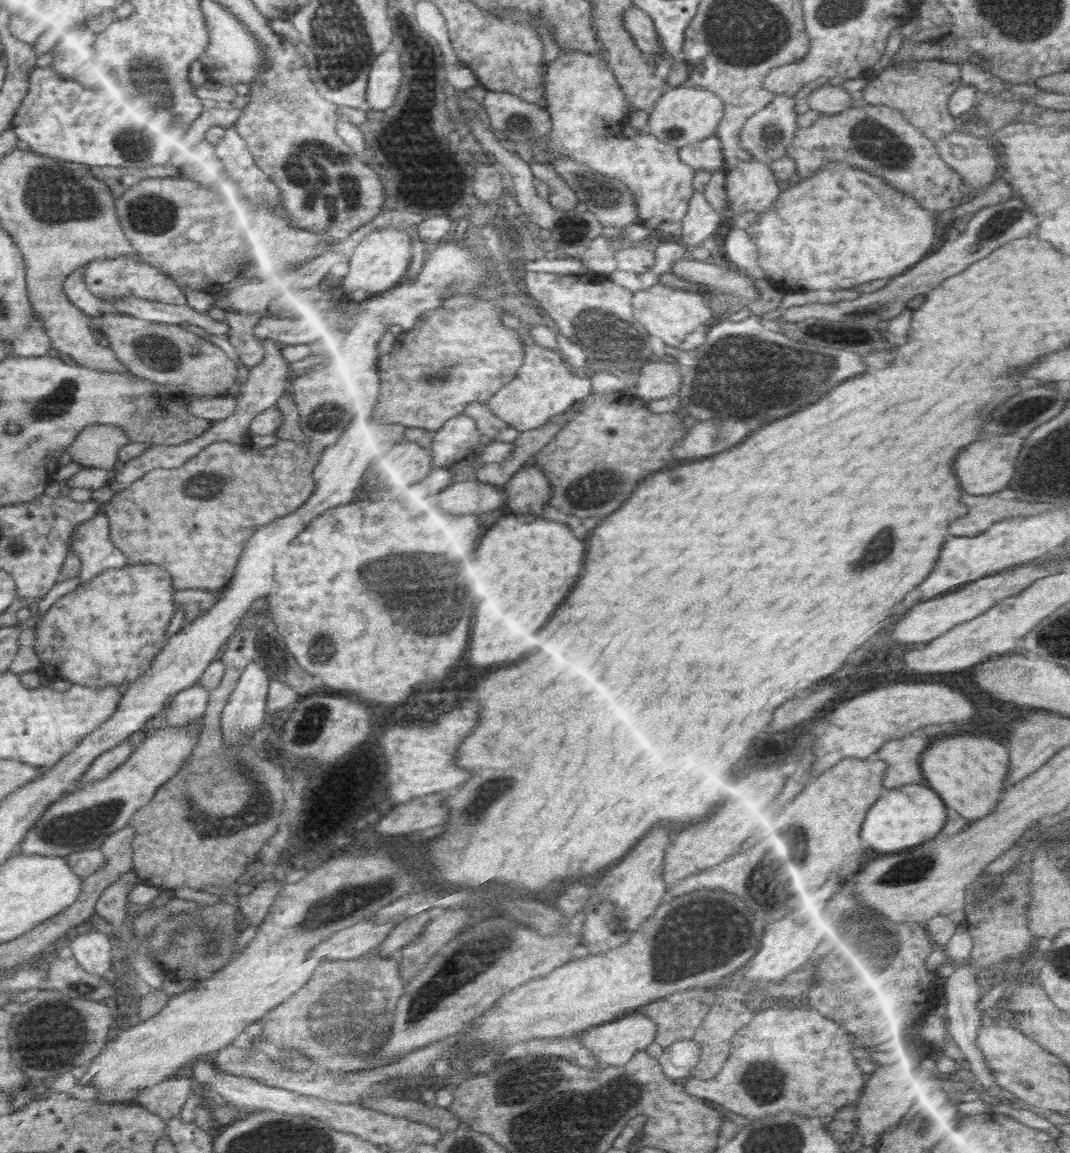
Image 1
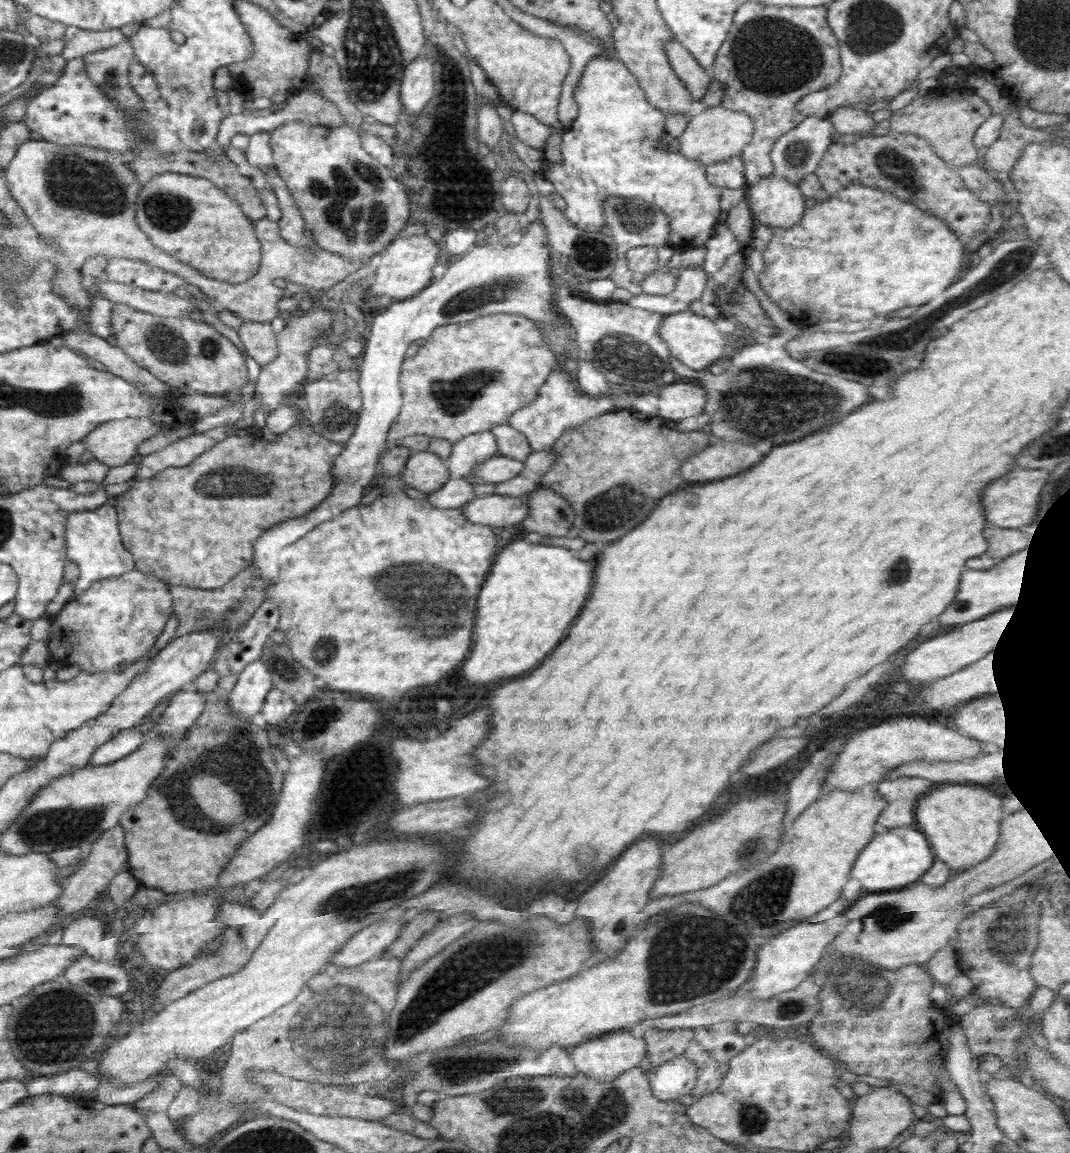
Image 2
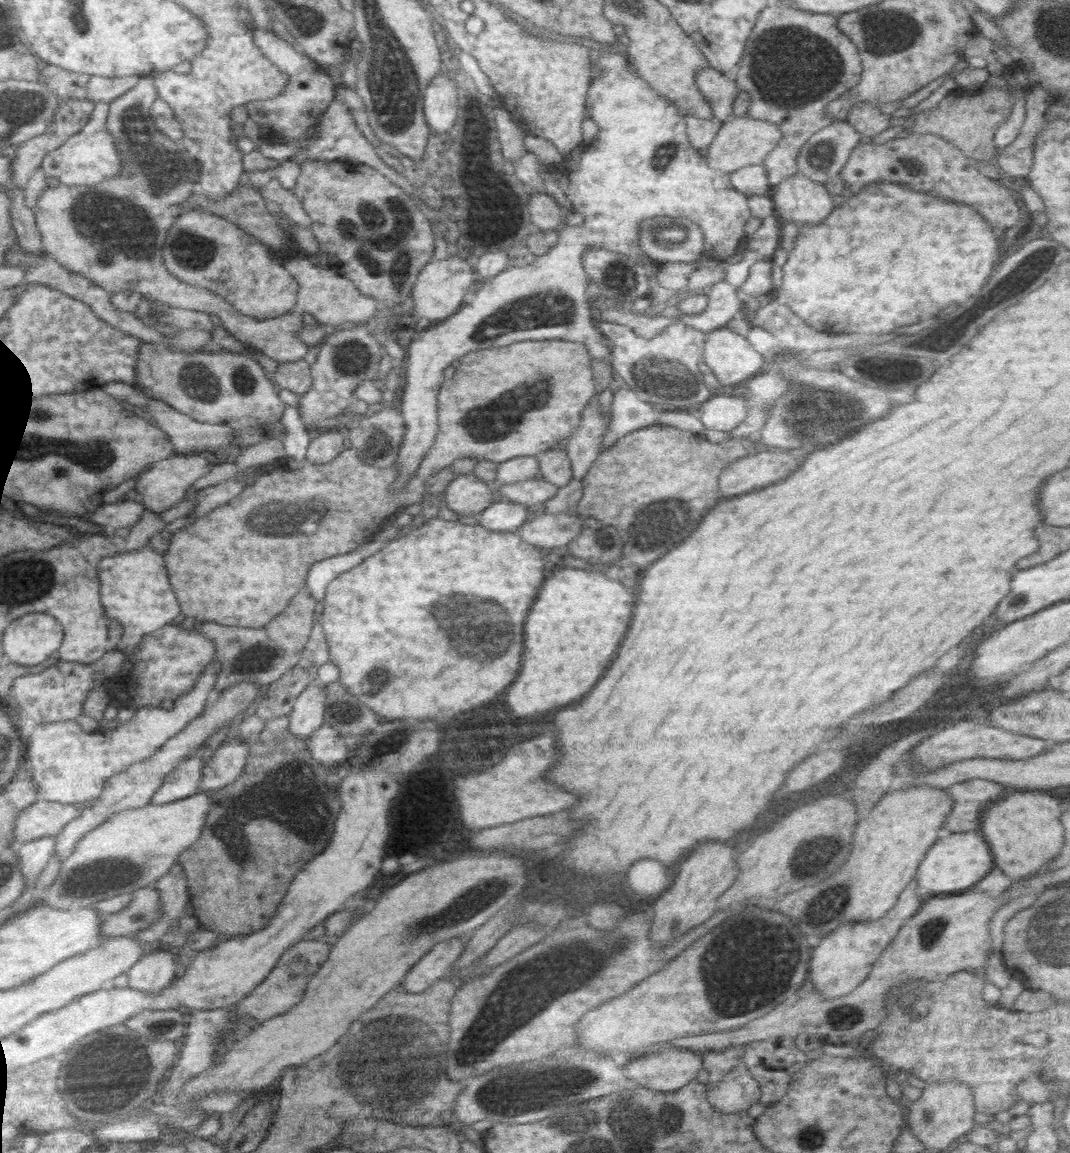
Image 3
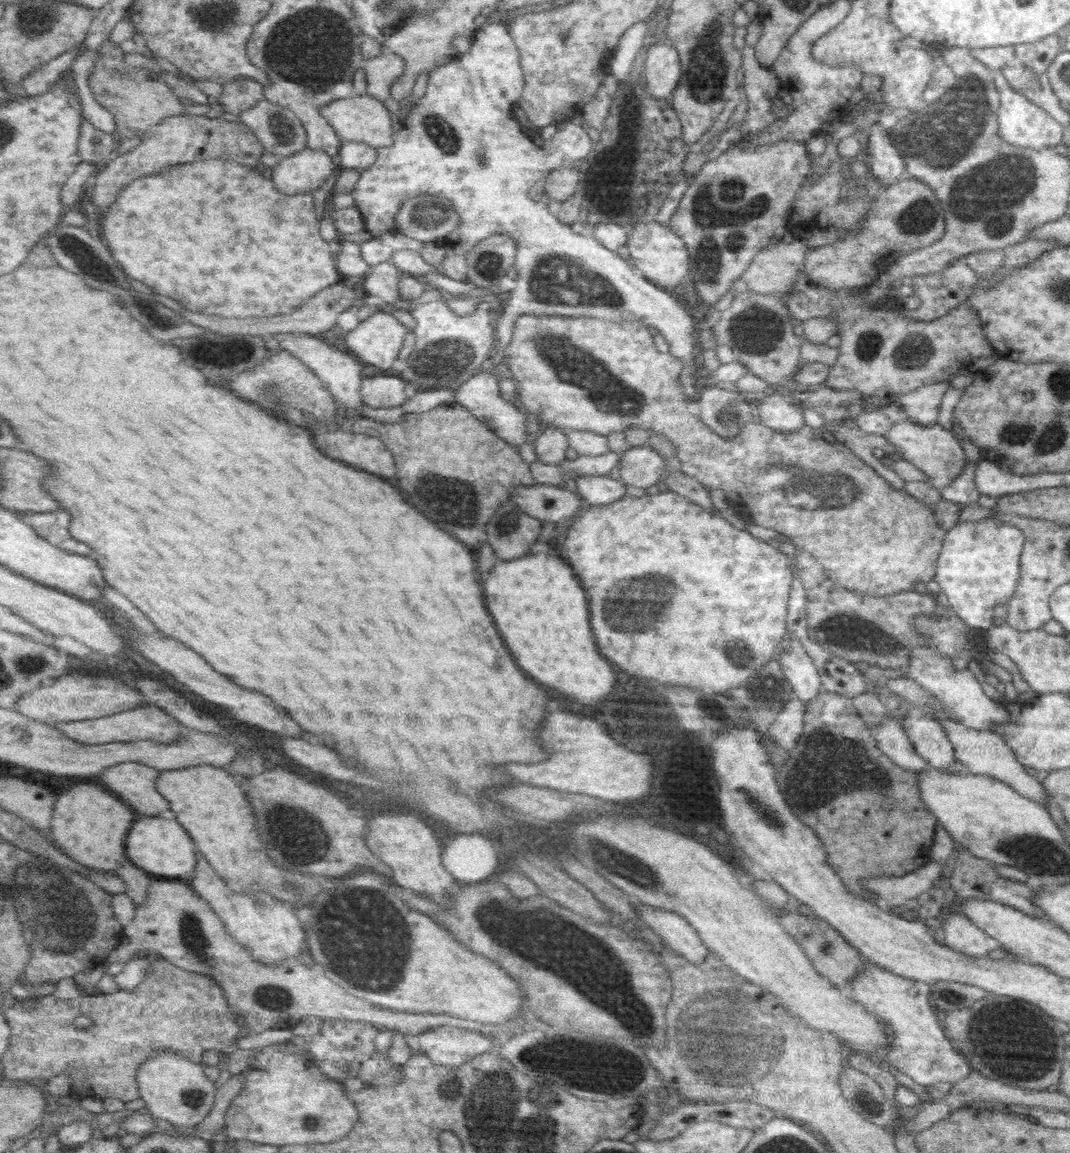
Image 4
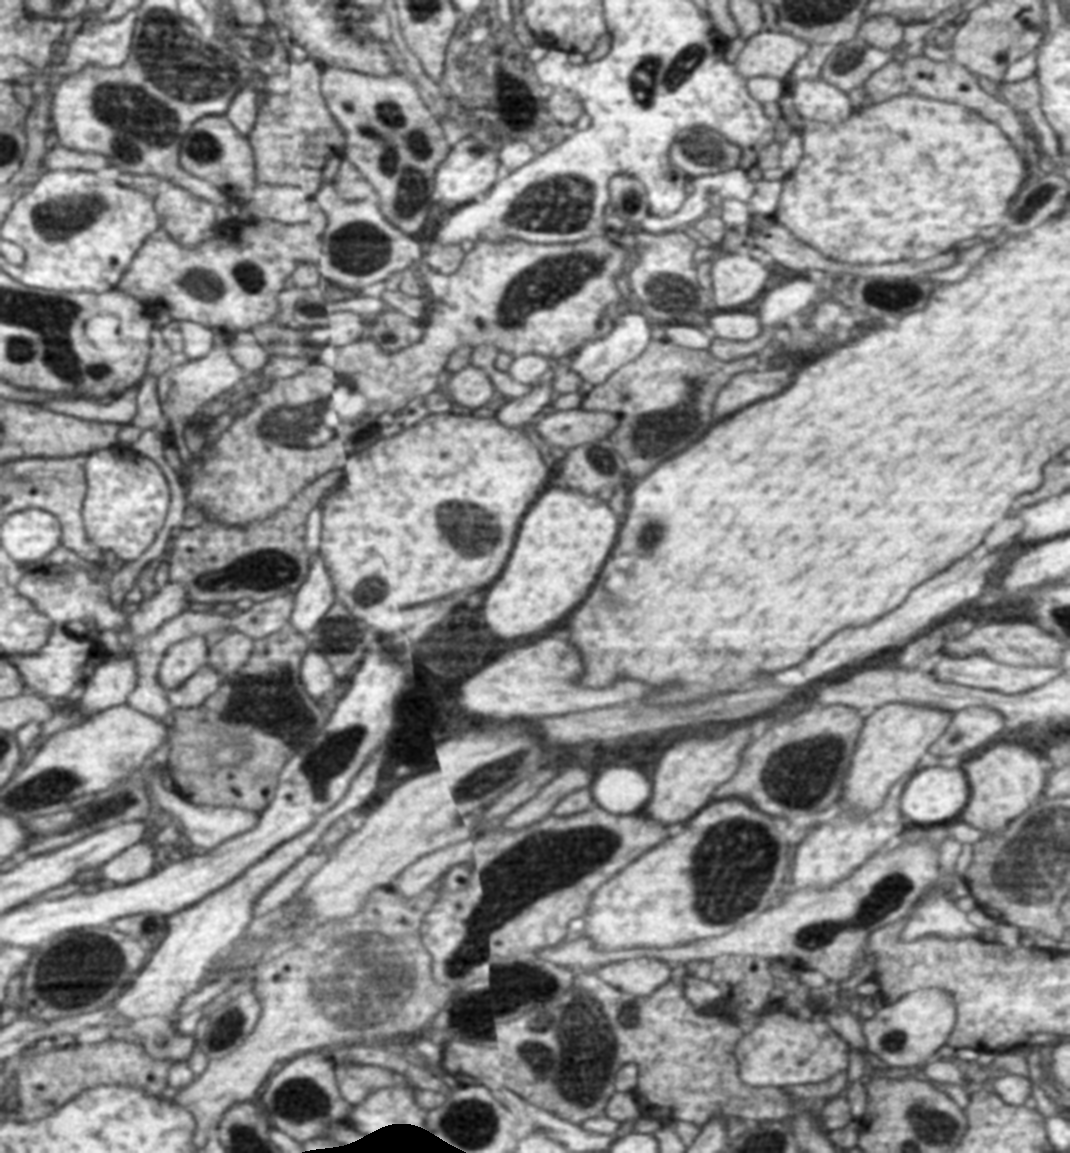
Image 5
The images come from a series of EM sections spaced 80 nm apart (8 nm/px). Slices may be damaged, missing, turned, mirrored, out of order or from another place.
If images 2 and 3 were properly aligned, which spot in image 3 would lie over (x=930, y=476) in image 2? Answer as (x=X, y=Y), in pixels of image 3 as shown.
(x=970, y=478)

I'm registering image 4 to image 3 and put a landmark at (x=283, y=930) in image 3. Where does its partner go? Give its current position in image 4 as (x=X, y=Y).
(x=835, y=903)

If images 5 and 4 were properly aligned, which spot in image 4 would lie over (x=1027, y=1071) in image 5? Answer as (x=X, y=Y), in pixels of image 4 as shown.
(x=53, y=1121)

